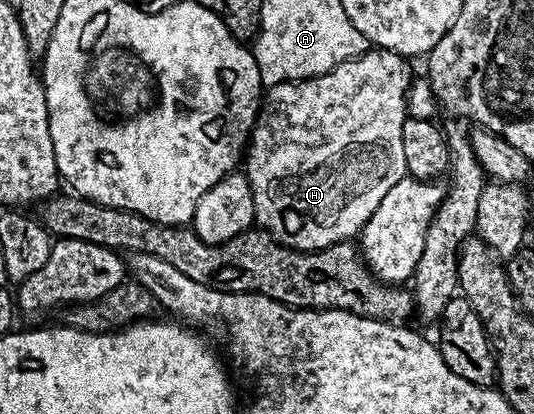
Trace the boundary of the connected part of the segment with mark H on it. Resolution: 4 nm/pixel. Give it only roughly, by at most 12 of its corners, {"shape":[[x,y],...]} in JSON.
{"shape":[[369,48],[267,87],[255,225],[355,239],[408,174],[414,73]]}

